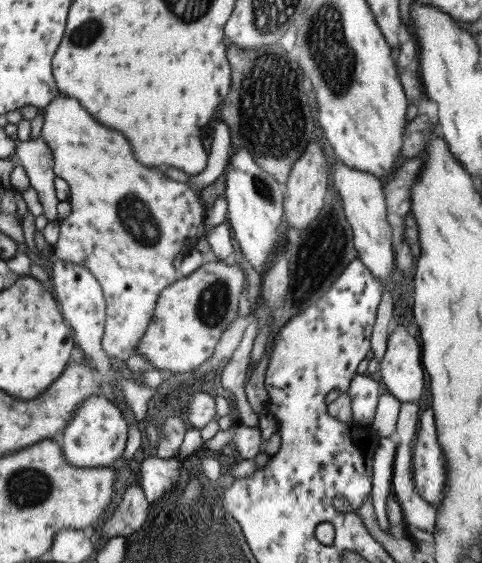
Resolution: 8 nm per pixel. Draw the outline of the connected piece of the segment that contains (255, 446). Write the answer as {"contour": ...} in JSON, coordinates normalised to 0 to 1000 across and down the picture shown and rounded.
{"contour":[[[496,750],[473,764],[456,762],[446,773],[446,783],[488,790],[490,812],[496,815],[529,813],[544,801],[548,787],[537,757],[512,758]]]}

